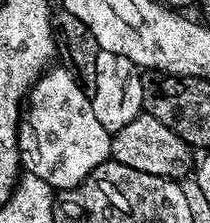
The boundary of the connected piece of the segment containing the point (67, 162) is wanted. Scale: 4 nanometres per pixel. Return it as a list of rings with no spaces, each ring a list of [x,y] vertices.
[[[64,66],[56,67],[50,67],[27,93],[27,115],[22,119],[17,129],[17,149],[21,151],[21,167],[26,173],[32,174],[35,178],[43,178],[43,182],[47,182],[55,190],[68,190],[80,186],[103,161],[110,159],[111,133],[103,126],[103,122],[99,122],[99,118],[95,118],[95,110],[93,109],[90,93],[81,87],[77,77]]]

